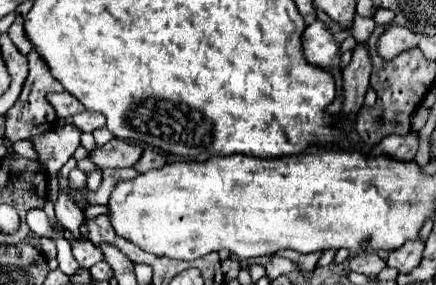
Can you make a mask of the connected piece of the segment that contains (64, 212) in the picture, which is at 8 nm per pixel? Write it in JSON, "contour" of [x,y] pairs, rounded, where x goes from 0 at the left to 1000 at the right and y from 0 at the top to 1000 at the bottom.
{"contour":[[[149,674],[135,677],[124,723],[131,772],[158,804],[174,839],[183,835],[181,804],[193,765],[190,740],[174,723],[172,709]]]}

